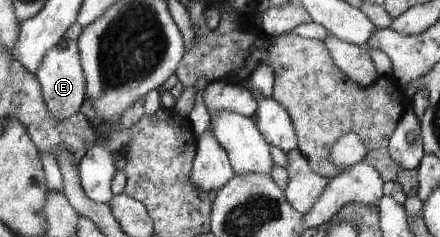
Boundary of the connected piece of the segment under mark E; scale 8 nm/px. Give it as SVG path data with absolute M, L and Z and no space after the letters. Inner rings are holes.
M78 22L73 24L65 35L61 38L61 41L57 42L45 53L41 65L39 65L39 71L35 73L35 77L39 82L41 88L41 95L43 101L47 105L47 109L51 111L51 115L55 117L55 121L62 122L63 119L75 115L79 112L85 101L85 76L81 67L81 61L79 61L79 50L77 47L77 39L81 35L81 25Z

